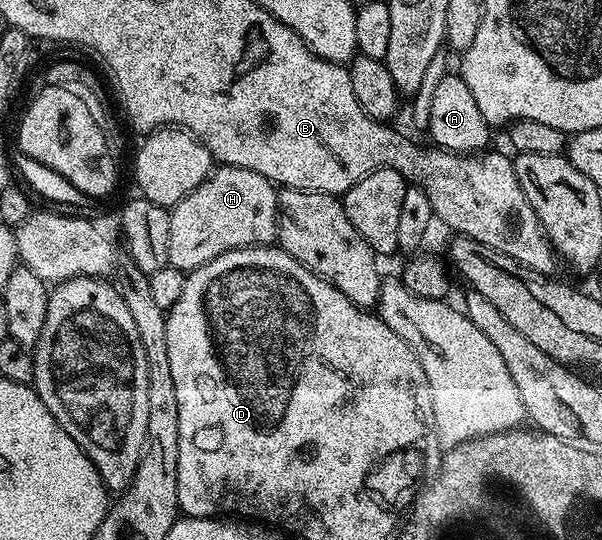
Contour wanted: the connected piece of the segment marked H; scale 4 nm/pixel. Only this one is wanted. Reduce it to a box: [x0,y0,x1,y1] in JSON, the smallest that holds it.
[169,164,278,274]

